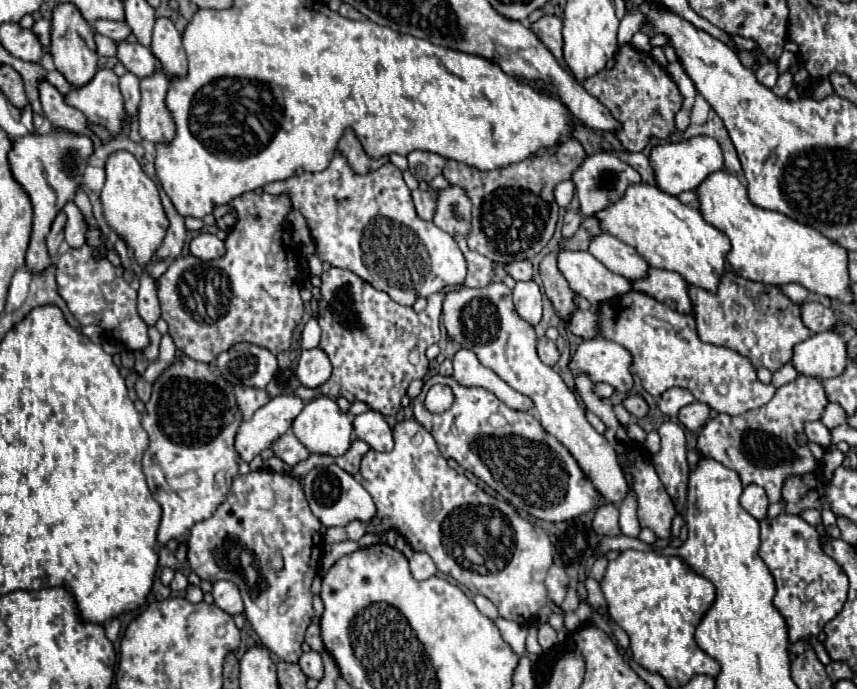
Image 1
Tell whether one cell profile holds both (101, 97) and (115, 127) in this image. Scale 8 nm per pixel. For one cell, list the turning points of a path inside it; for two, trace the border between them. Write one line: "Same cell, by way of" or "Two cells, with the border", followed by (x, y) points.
Same cell, by way of (110, 110)

